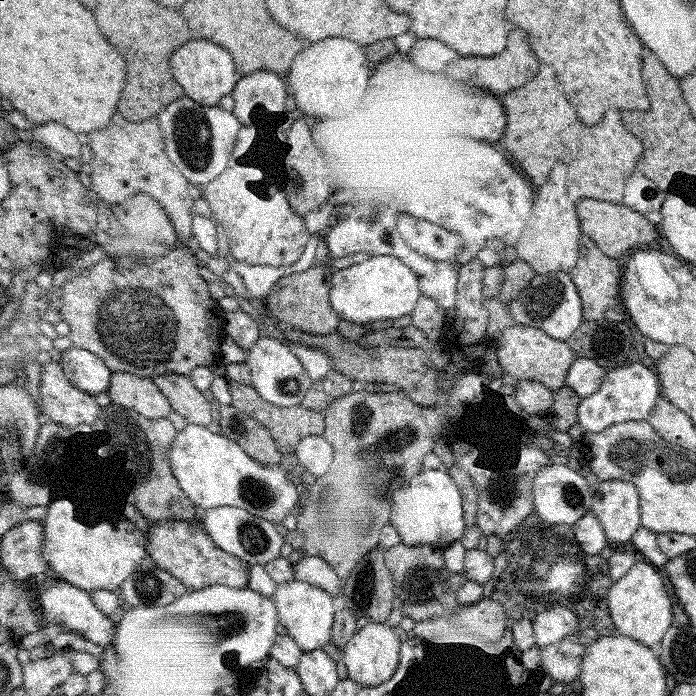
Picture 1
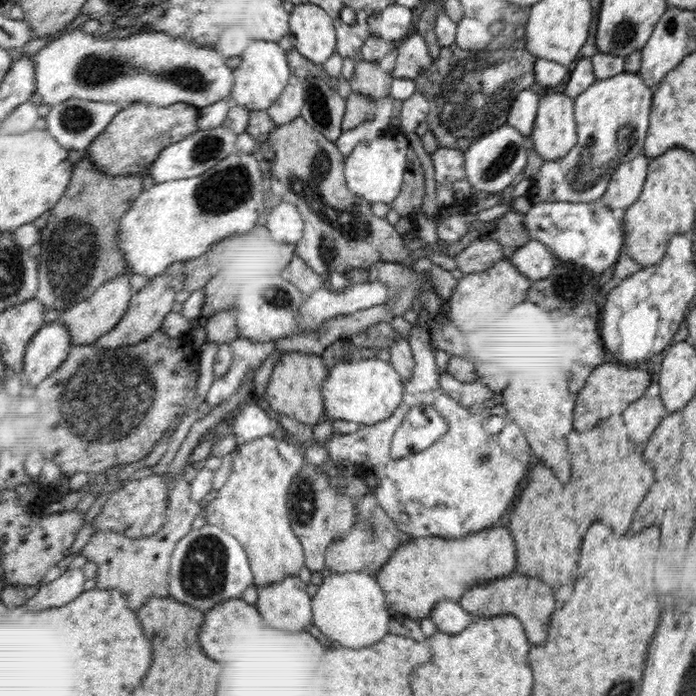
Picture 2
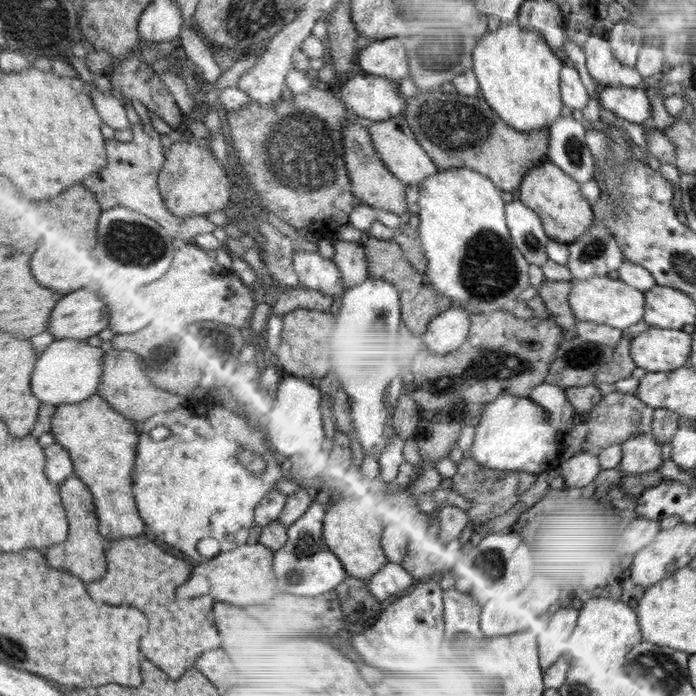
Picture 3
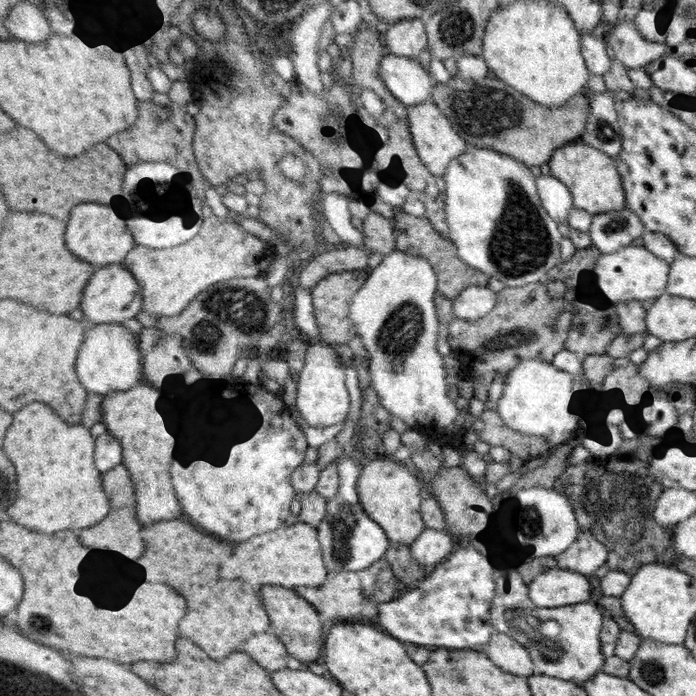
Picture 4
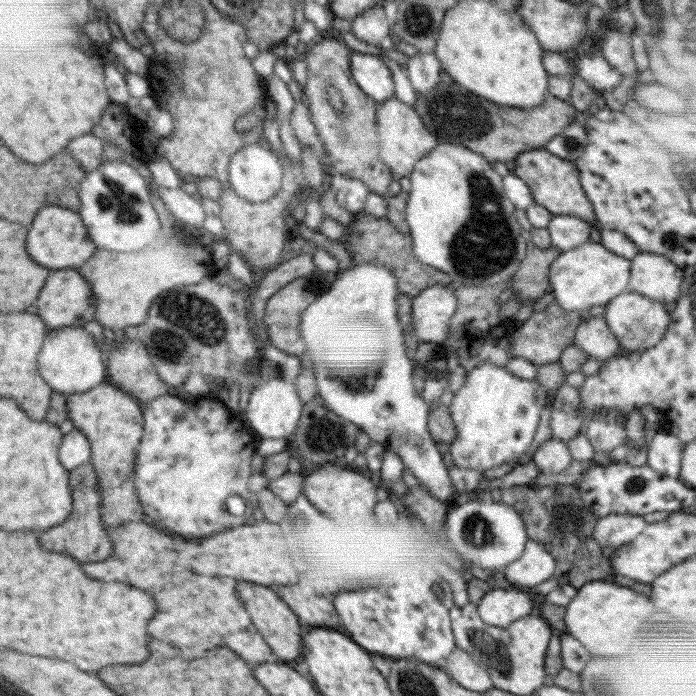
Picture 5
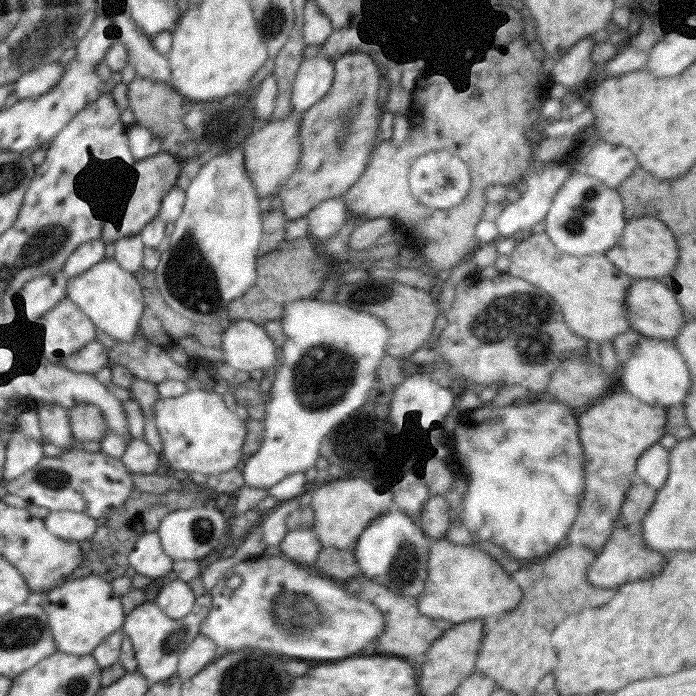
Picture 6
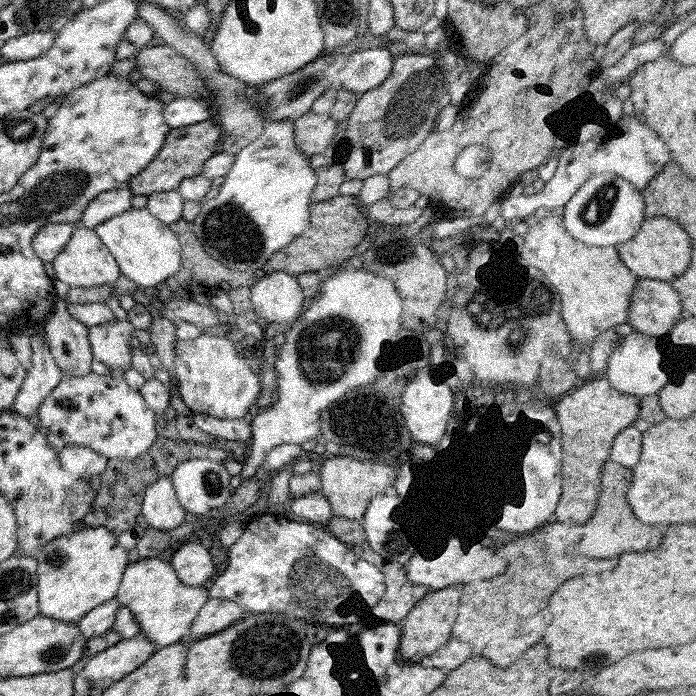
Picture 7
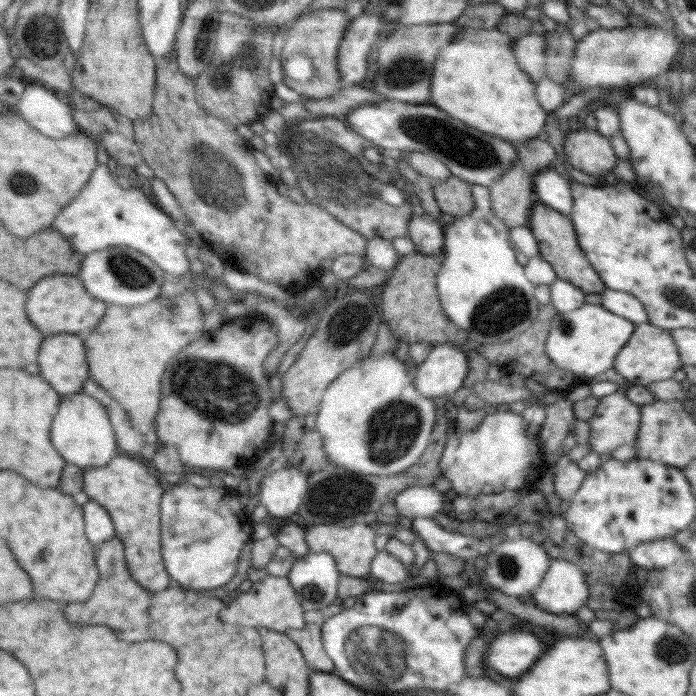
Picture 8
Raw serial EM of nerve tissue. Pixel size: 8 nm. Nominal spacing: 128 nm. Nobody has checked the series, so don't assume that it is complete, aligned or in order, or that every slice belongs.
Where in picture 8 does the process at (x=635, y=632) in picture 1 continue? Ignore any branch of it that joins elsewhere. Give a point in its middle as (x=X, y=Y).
(x=650, y=663)

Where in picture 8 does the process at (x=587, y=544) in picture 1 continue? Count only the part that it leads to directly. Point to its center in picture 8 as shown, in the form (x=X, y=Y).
(x=563, y=590)

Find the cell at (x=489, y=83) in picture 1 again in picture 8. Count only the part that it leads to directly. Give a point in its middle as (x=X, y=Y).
(x=118, y=602)

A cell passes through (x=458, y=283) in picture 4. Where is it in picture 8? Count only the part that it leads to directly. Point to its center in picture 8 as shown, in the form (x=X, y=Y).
(x=410, y=299)

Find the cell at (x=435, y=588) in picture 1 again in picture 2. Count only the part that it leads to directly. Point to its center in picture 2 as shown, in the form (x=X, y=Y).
(x=359, y=108)

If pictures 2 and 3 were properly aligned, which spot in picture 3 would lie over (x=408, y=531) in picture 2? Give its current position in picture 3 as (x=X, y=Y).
(x=147, y=433)

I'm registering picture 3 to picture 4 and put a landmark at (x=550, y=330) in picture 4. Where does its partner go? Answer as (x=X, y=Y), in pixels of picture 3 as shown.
(x=522, y=364)

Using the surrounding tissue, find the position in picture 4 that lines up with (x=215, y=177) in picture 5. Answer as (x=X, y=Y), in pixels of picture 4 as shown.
(x=253, y=171)

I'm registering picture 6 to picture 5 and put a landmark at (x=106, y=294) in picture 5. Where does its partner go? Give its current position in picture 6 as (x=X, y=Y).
(x=603, y=301)

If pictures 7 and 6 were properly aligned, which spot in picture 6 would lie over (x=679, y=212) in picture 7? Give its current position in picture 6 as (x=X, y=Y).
(x=660, y=213)

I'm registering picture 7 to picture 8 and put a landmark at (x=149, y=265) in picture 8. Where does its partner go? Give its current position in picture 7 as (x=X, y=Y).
(x=581, y=200)

